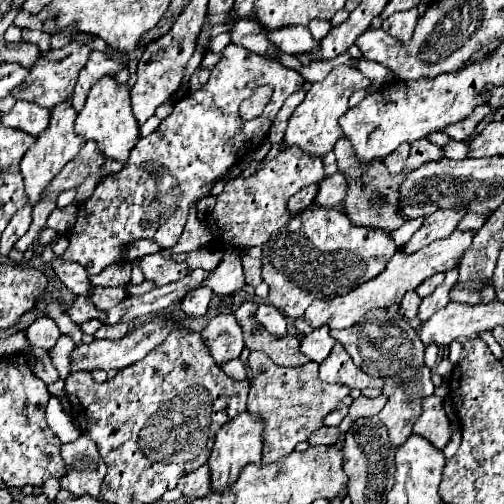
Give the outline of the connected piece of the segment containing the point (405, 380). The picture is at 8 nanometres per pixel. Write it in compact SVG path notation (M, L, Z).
M380 308L374 312L370 310L356 326L348 330L332 330L330 334L344 346L358 368L362 368L366 374L384 378L382 394L388 398L388 402L378 416L388 428L392 448L396 448L400 442L404 442L404 438L408 438L408 434L412 434L412 426L422 414L422 400L434 394L430 368L424 364L424 344L418 338L418 332L410 328L400 314L390 314Z

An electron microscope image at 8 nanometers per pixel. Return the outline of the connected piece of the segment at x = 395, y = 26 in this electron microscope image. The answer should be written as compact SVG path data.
M414 6L410 10L406 10L406 12L398 12L398 14L392 14L390 18L386 18L382 22L382 30L392 34L394 38L398 38L402 42L408 42L408 38L414 32L416 18L418 18L418 8Z

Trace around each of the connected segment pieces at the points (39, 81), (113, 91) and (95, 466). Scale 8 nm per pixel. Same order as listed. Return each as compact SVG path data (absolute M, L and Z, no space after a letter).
M74 40L68 46L64 46L60 50L52 50L44 58L38 58L36 66L32 66L32 74L28 74L28 78L22 82L22 86L16 86L16 90L12 90L12 96L16 100L34 102L34 104L38 104L42 108L52 108L58 102L64 102L72 94L76 78L78 78L78 72L86 64L86 60L92 54L92 50L94 50L92 42Z
M110 76L100 78L92 86L92 90L86 98L86 106L82 108L82 112L76 118L74 132L78 136L82 136L84 140L92 138L104 158L112 158L120 164L126 164L130 150L140 140L140 124L130 110L130 90L124 84L116 84Z
M80 436L76 442L62 446L62 458L70 462L68 474L60 478L60 486L72 496L84 496L90 494L94 498L100 498L100 484L106 474L106 464L100 458L96 444L88 436Z

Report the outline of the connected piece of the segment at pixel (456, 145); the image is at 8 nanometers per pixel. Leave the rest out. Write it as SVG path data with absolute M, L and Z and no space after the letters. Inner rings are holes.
M450 140L442 150L444 150L446 158L450 158L450 160L466 160L468 158L468 142Z

